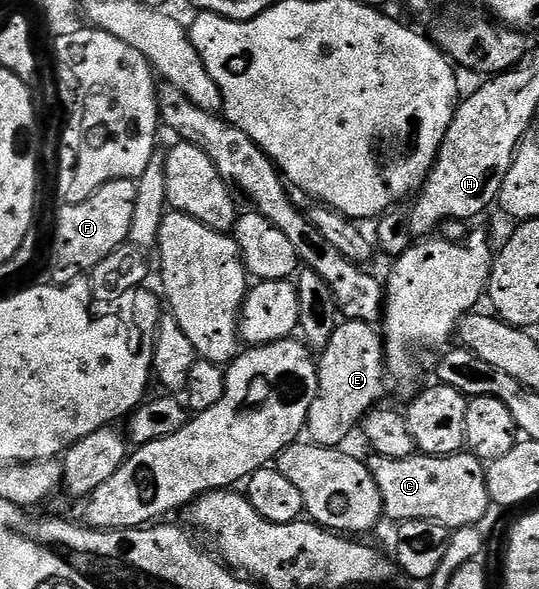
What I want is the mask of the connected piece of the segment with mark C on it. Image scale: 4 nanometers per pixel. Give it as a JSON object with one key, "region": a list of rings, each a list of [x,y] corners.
{"region":[[[464,451],[448,457],[416,455],[409,459],[372,456],[369,464],[381,491],[383,512],[388,522],[429,519],[454,531],[466,525],[480,524],[487,509],[492,508],[487,490],[487,470],[484,462],[475,460],[472,453]]]}

